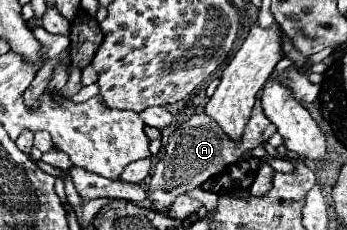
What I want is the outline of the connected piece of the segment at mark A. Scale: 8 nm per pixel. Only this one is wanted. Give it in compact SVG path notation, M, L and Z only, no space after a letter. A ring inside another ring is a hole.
M259 100L255 102L255 108L253 108L253 114L245 126L245 132L243 132L243 140L239 142L239 146L235 146L225 134L223 130L205 114L205 112L199 112L195 114L191 120L179 124L173 134L169 136L169 142L165 146L165 156L155 164L155 172L153 172L153 178L151 178L151 184L149 184L149 198L153 200L153 208L159 210L159 212L165 212L171 208L173 200L179 196L179 194L185 194L187 190L191 188L197 188L201 186L207 178L211 178L213 174L221 172L227 164L233 164L239 160L239 156L245 152L245 150L251 150L251 148L257 148L263 140L267 140L277 128L271 124L271 120L267 120Z

